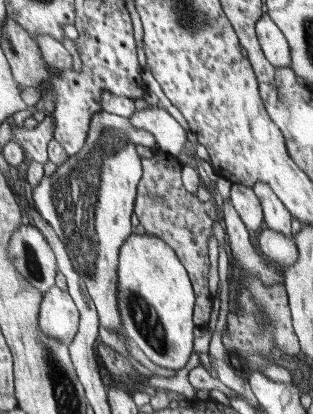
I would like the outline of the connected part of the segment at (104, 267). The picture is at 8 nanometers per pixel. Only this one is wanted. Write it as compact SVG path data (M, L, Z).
M104 110L96 113L81 152L70 156L52 175L42 177L38 186L32 189L35 207L64 242L76 272L82 276L86 289L95 300L101 325L116 332L120 339L124 338L124 326L118 298L119 257L122 246L134 235L132 214L135 214L138 187L145 173L143 157L140 156L139 150L136 150L136 146L142 145L142 136L138 138L138 142L134 142L140 129L136 128L129 118L107 114Z

